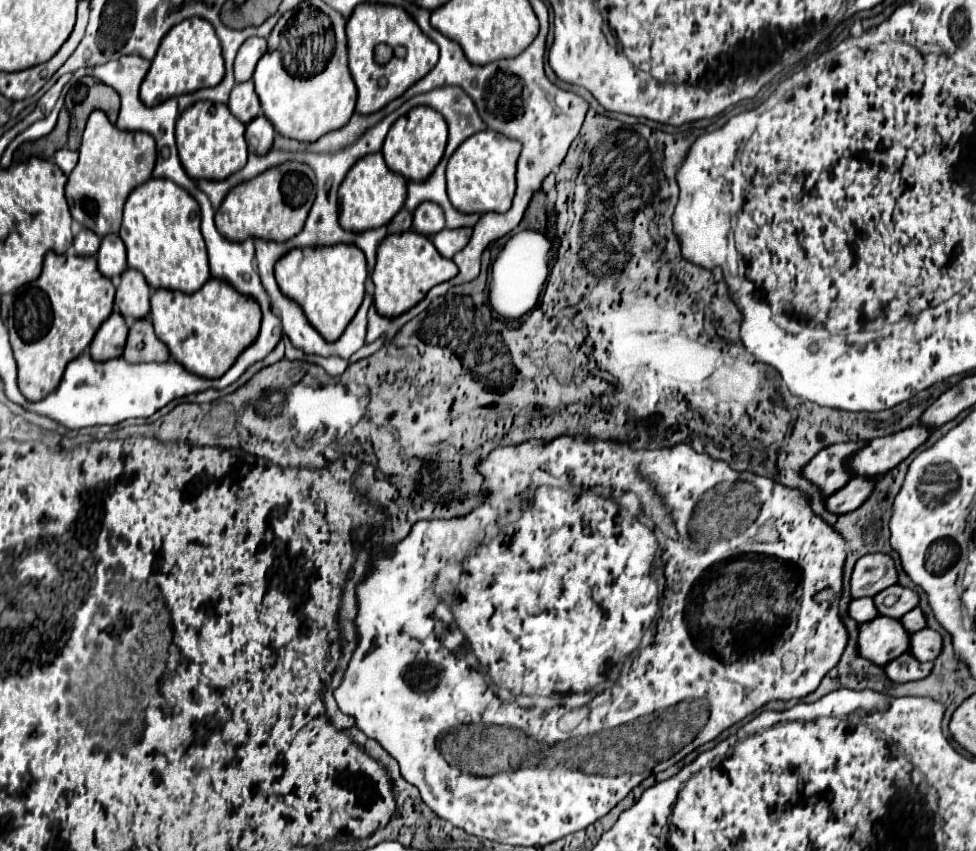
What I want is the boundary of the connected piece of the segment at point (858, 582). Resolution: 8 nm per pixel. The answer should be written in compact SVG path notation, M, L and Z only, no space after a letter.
M873 553L865 555L855 563L851 577L851 595L859 597L875 597L879 591L897 585L899 575L891 555Z

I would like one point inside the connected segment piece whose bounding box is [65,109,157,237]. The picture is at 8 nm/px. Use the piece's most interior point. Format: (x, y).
(112, 163)

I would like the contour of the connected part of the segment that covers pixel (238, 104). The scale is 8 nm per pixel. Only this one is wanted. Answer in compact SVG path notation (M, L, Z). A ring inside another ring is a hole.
M251 79L245 81L245 83L237 83L233 87L227 107L243 123L249 123L255 115L261 113L261 103L259 103L259 97L255 93L255 85L253 85Z

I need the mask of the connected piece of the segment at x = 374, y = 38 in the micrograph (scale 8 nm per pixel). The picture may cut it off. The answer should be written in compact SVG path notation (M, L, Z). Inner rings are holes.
M371 1L363 3L363 7L355 7L353 15L347 19L347 41L349 41L349 69L351 69L351 75L353 75L353 81L357 85L357 93L359 93L355 111L359 111L359 113L375 113L377 109L385 107L387 103L397 99L401 93L405 93L415 81L425 77L435 67L435 63L439 61L439 47L437 47L437 43L433 43L427 35L423 35L419 31L419 25L415 23L415 19L403 7L383 7L383 5L371 3ZM379 43L389 43L393 47L401 45L401 47L407 49L407 55L391 59L387 65L375 65L373 49ZM381 77L387 79L387 87L379 87L379 79Z

